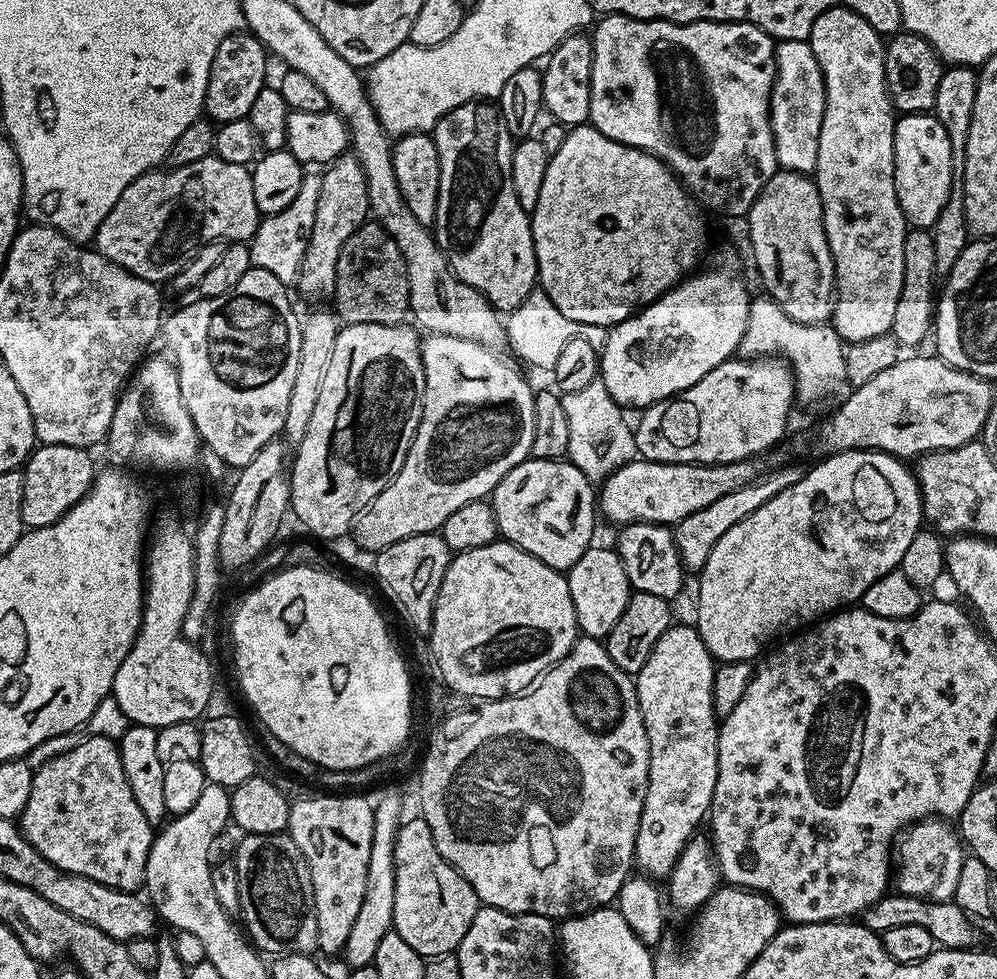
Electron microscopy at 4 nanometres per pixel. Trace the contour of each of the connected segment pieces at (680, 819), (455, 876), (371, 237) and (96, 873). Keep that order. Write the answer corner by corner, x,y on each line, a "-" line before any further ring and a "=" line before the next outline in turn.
673,623
672,627
658,638
658,646
646,658
646,666
635,673
638,706
648,735
650,766
648,767
648,789
642,806
642,818
636,839
635,867
652,878
671,876
682,850
689,840
697,835
700,823
705,823
712,807
714,786
718,778
718,738
720,730
714,710
714,674
717,661
713,660
700,632
691,623
=
423,818
405,819
398,830
398,838
394,846
394,866
396,881
394,882
394,931
405,940
419,956
429,957
447,952
455,952
462,938
466,938
466,930
470,930
470,922
474,922
474,914
481,908
476,891
462,878
462,874
442,854
438,854
438,846
434,846
434,834
430,834
430,826
=
365,222
338,254
336,263
336,304
334,311
341,325
374,322
375,324
403,324
410,312
410,278
408,267
398,250
398,242
375,222
=
88,736
81,739
70,750
50,758
50,762
46,762
41,768
35,769
34,786
30,786
30,799
26,801
26,810
22,810
22,814
18,818
18,827
30,844
38,850
38,854
42,854
42,858
46,858
46,862
54,862
54,866
58,866
70,874
82,874
82,878
90,878
94,882
102,882
102,886
110,886
123,892
136,892
144,888
146,862
152,849
154,826
146,818
146,814
142,814
142,810
130,790
130,782
126,778
126,770
122,770
120,745
117,741
110,738
102,738
101,736

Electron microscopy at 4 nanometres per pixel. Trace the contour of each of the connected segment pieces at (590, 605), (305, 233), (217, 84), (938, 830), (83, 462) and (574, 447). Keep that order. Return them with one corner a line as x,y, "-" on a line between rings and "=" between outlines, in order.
593,546
574,562
574,566
567,569
568,585
570,586
570,598
574,602
574,614
576,615
577,629
588,638
607,638
610,630
614,630
614,622
622,618
622,610
626,610
626,602
630,602
633,594
632,583
626,578
626,566
622,566
622,558
615,547
599,548
=
305,175
302,190
298,190
294,202
290,202
286,210
261,219
250,241
254,268
270,270
270,274
274,274
274,278
278,278
278,282
282,282
285,286
295,285
299,281
300,267
304,265
304,255
308,253
310,234
314,230
314,218
318,214
318,194
322,194
320,176
=
247,30
232,32
218,46
214,62
210,66
210,82
206,86
204,112
213,121
225,124
231,120
242,120
248,117
254,106
254,98
266,86
270,53
259,38
=
944,818
917,820
900,833
894,844
894,888
899,895
945,902
955,897
966,848
959,831
948,824
=
40,444
23,465
22,522
25,529
45,528
65,516
90,489
98,475
87,448
=
597,378
582,390
570,390
560,397
562,410
566,410
566,422
570,426
570,446
567,459
586,478
593,482
603,482
608,475
631,460
637,459
636,434
633,425
628,424
625,409
621,408
614,398
610,398
610,390
606,390
603,380

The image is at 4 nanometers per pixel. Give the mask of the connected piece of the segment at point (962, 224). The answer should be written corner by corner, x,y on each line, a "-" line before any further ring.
948,66
942,74
942,82
938,82
938,98
934,98
934,114
938,122
946,130
946,138
950,138
950,194
946,198
946,206
942,206
942,214
938,214
938,222
930,230
934,238
934,266
936,275
946,278
958,262
958,254
970,242
968,223
966,222
966,138
970,134
970,118
974,114
974,94
978,90
976,81
978,72
972,66

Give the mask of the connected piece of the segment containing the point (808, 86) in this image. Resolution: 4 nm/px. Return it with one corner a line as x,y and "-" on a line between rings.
782,40
776,44
776,77
770,98
770,122
776,163
783,171
812,174
818,162
818,134
826,110
826,90
818,58
807,40

